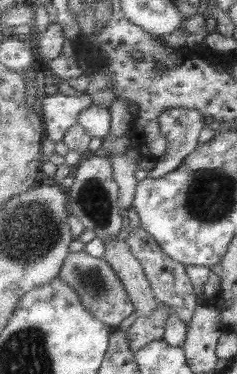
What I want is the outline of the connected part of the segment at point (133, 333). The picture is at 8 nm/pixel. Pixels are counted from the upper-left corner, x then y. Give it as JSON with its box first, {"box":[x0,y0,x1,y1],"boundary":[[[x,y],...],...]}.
{"box":[128,303,170,355],"boundary":[[[160,303],[155,316],[141,318],[134,324],[134,327],[128,332],[128,339],[135,354],[138,355],[141,349],[151,343],[165,340],[170,311],[169,305]]]}

